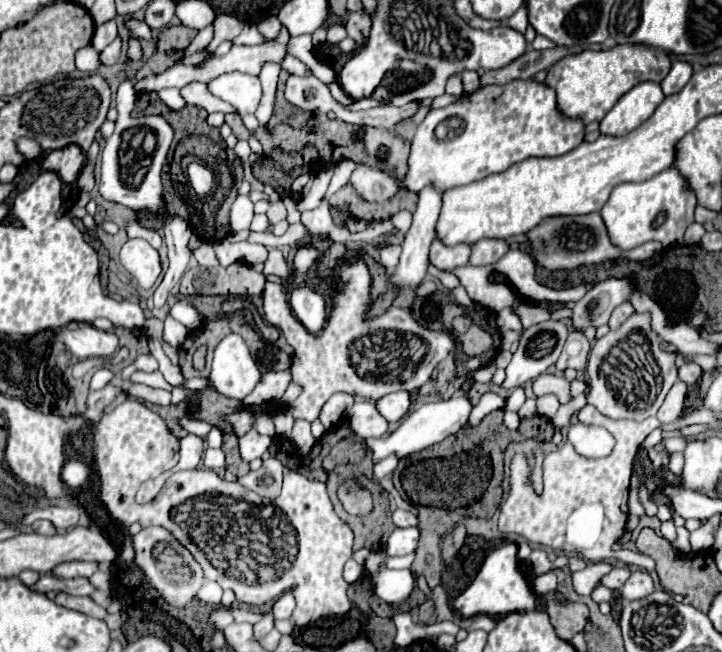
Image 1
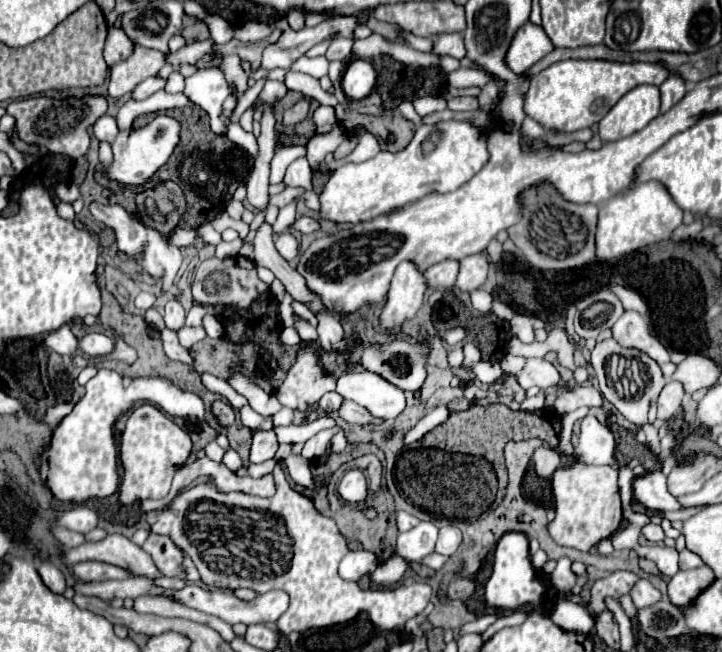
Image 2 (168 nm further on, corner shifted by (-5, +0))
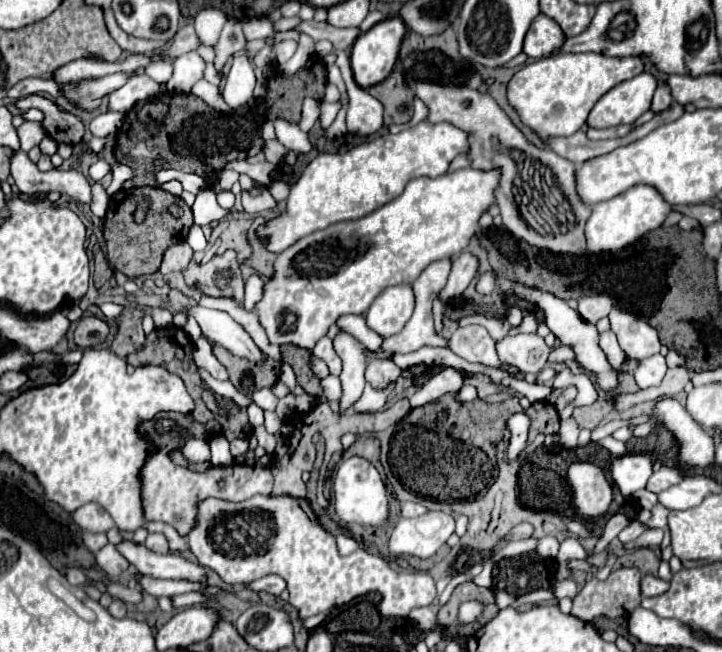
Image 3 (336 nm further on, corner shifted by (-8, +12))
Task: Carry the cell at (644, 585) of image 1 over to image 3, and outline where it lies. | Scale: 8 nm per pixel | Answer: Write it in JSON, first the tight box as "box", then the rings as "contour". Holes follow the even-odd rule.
{"box":[642,574,670,596],"contour":[[[646,574],[642,578],[642,596],[658,596],[662,592],[666,592],[670,584],[658,576],[652,576],[652,574]]]}

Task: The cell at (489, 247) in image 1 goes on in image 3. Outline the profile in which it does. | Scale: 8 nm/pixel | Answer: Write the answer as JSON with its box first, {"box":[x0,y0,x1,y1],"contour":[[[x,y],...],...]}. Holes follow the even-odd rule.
{"box":[440,252,480,302],"contour":[[[462,252],[454,262],[452,262],[452,272],[448,278],[448,284],[444,288],[444,292],[440,292],[440,298],[446,302],[448,298],[460,296],[468,284],[480,274],[478,272],[478,258],[470,252]]]}

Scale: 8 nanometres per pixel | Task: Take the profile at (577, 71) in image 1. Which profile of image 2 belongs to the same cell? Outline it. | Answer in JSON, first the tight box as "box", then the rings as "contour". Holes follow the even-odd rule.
{"box":[525,60,669,132],"contour":[[[563,60],[555,62],[543,72],[535,74],[525,94],[525,114],[537,120],[547,130],[575,132],[597,124],[617,100],[641,84],[659,86],[665,82],[669,72],[659,64],[647,62],[607,62],[607,60]]]}

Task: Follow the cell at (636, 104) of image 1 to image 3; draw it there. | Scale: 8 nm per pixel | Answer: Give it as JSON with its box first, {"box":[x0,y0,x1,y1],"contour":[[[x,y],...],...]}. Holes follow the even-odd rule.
{"box":[588,72,658,128],"contour":[[[648,72],[614,86],[592,108],[588,116],[588,126],[610,128],[620,124],[632,124],[646,110],[650,110],[650,100],[656,86],[658,80]]]}

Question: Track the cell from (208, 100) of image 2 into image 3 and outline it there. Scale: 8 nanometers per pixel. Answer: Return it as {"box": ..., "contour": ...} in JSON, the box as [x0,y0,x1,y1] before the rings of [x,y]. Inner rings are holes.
{"box":[168,52,204,92],"contour":[[[198,52],[182,54],[174,60],[174,74],[168,80],[170,92],[190,92],[192,86],[204,78],[204,60]]]}

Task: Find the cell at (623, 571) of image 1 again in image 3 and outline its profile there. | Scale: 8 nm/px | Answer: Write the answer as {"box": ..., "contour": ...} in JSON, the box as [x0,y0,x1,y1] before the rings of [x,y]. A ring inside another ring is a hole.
{"box":[572,568,642,622],"contour":[[[618,568],[610,572],[604,582],[586,582],[574,598],[572,614],[586,622],[596,616],[628,616],[636,606],[640,606],[640,578],[642,574],[638,568]]]}

